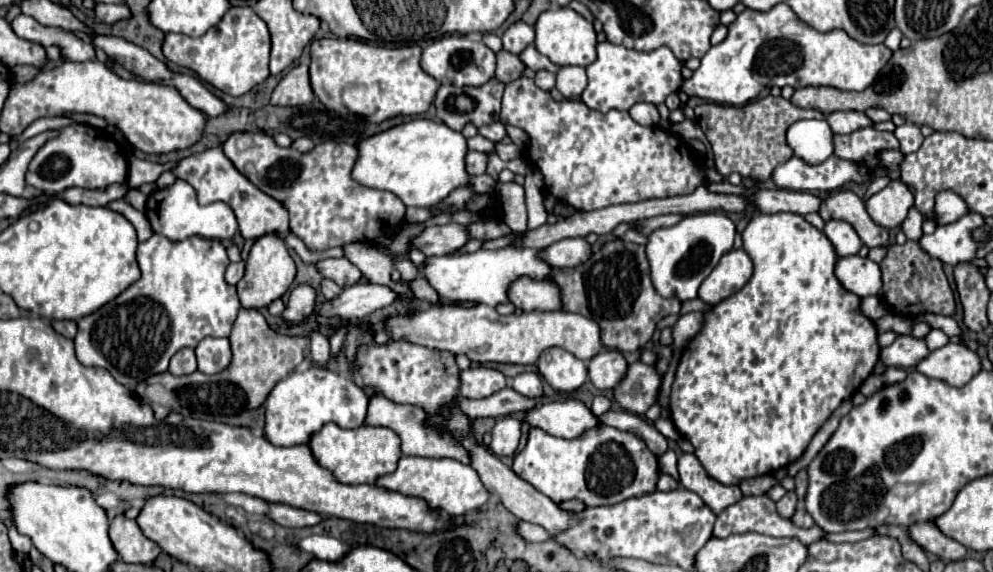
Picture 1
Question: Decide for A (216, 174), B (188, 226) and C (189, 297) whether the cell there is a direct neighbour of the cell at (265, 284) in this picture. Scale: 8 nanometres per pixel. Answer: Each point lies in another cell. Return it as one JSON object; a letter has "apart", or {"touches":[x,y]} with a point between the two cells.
{"A":{"touches":[266,232]},"B":"apart","C":{"touches":[238,296]}}

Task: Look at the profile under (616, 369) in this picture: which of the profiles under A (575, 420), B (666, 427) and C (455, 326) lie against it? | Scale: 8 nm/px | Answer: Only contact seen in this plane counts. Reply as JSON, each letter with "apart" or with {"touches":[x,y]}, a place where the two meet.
{"A":"apart","B":"apart","C":{"touches":[596,355]}}

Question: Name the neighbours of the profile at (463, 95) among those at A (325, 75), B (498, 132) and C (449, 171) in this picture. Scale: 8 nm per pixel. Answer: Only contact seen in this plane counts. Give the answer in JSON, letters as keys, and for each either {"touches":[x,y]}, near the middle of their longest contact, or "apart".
{"A":{"touches":[436,93]},"B":{"touches":[488,124]},"C":{"touches":[448,126]}}

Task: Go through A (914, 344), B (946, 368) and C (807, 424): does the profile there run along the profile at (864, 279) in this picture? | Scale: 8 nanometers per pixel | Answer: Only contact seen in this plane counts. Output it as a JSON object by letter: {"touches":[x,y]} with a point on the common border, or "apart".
{"A":"apart","B":"apart","C":{"touches":[841,284]}}

